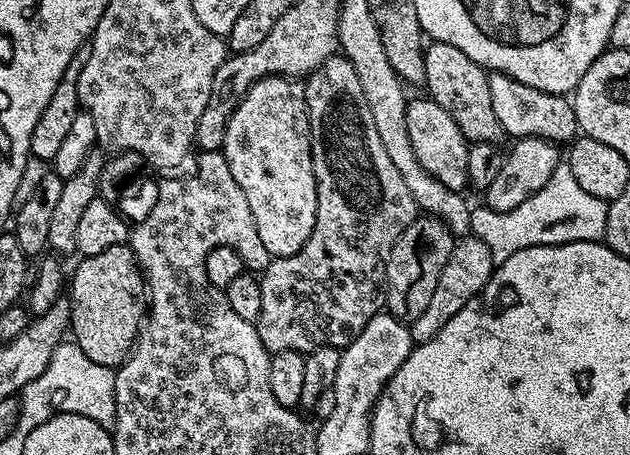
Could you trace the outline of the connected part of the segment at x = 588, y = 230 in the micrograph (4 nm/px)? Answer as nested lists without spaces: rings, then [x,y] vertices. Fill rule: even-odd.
[[[561,164],[549,176],[549,184],[517,204],[513,212],[493,212],[485,204],[476,205],[471,211],[471,234],[489,248],[489,256],[498,264],[521,248],[600,241],[607,232],[607,207],[608,203],[581,189],[570,168]]]

